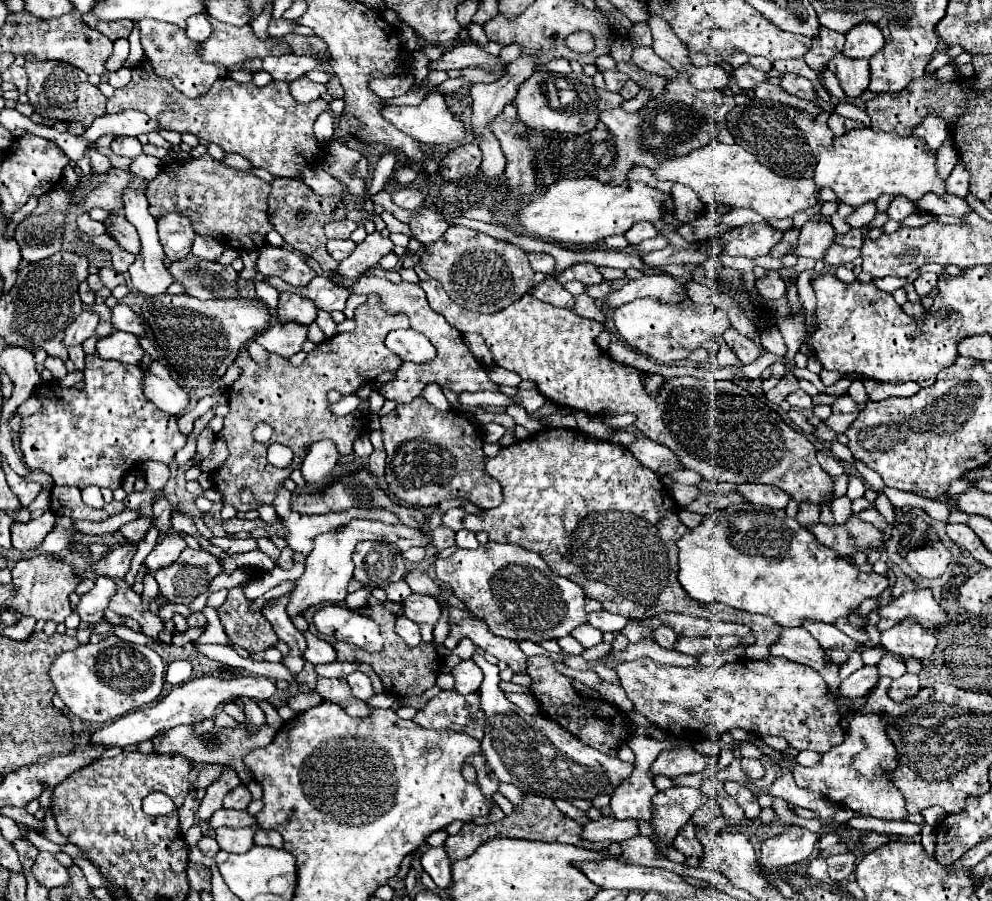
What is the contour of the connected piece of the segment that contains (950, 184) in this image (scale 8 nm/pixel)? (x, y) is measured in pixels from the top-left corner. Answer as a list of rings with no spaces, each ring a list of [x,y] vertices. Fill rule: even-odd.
[[[958,157],[956,167],[952,173],[946,177],[946,189],[948,193],[956,193],[959,197],[964,197],[969,193],[970,173],[964,167],[964,161]]]

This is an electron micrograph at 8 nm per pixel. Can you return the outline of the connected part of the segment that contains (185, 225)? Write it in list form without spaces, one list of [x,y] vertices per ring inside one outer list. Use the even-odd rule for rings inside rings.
[[[170,213],[166,219],[158,221],[158,235],[160,243],[164,247],[166,257],[170,259],[182,259],[190,253],[194,231],[190,219],[184,219],[182,215]]]

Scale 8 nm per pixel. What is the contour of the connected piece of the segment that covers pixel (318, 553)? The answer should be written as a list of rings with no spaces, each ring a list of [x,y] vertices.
[[[352,519],[350,525],[346,525],[338,531],[318,535],[314,539],[314,551],[308,555],[308,559],[304,563],[306,571],[296,581],[296,587],[290,593],[290,601],[288,601],[288,607],[286,607],[288,617],[302,615],[306,609],[316,607],[316,605],[326,603],[326,601],[328,603],[344,603],[344,599],[348,595],[346,587],[348,587],[348,583],[352,579],[352,571],[354,571],[352,551],[356,547],[356,543],[360,543],[364,539],[396,543],[396,547],[400,551],[408,551],[410,547],[430,545],[430,537],[422,529],[410,529],[410,527],[404,527],[404,525],[384,525],[382,521],[368,521],[368,519]]]

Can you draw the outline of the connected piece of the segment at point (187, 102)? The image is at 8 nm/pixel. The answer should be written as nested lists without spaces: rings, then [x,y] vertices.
[[[146,57],[140,63],[132,65],[130,71],[132,71],[132,81],[126,87],[114,91],[114,95],[108,99],[106,113],[120,113],[126,109],[142,111],[142,113],[150,115],[154,121],[158,121],[164,129],[178,131],[178,133],[192,133],[196,137],[208,139],[208,141],[220,145],[226,153],[238,153],[238,155],[246,157],[248,161],[254,163],[254,167],[266,169],[274,177],[294,179],[300,175],[300,171],[304,171],[308,165],[312,165],[312,161],[316,161],[316,157],[318,157],[320,147],[316,143],[312,125],[314,125],[316,117],[328,109],[328,103],[324,99],[316,99],[312,103],[294,101],[294,97],[288,91],[286,81],[272,81],[266,87],[256,87],[254,83],[236,83],[230,77],[224,77],[224,79],[218,79],[206,95],[202,95],[198,99],[190,99],[190,97],[182,95],[170,81],[166,81],[164,77],[158,77]]]

